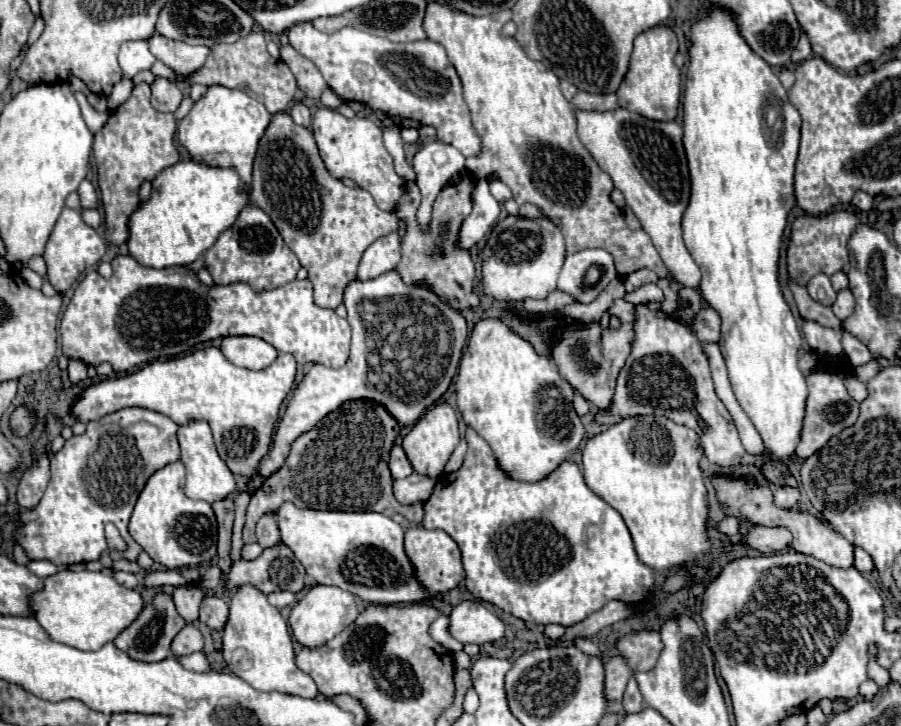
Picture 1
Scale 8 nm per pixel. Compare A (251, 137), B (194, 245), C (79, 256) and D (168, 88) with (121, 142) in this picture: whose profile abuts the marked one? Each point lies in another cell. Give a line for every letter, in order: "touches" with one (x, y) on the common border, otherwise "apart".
A: touches (175, 136)
B: touches (127, 222)
C: touches (104, 239)
D: touches (153, 106)

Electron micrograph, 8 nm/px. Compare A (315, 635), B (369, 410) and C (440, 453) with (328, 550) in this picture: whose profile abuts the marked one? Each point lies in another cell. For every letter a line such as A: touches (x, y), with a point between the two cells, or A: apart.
A: touches (339, 587)
B: touches (334, 510)
C: apart

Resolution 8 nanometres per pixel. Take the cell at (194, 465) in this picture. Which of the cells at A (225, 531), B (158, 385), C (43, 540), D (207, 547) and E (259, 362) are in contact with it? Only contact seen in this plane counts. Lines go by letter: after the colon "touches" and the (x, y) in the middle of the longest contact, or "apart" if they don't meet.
A: touches (219, 499)
B: touches (213, 441)
C: touches (178, 443)
D: touches (184, 486)
E: apart

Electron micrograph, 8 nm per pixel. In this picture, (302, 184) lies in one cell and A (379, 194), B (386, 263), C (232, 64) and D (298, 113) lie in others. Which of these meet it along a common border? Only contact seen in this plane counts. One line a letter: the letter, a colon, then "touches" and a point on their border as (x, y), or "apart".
A: touches (320, 156)
B: touches (369, 245)
C: touches (280, 111)
D: touches (295, 122)

